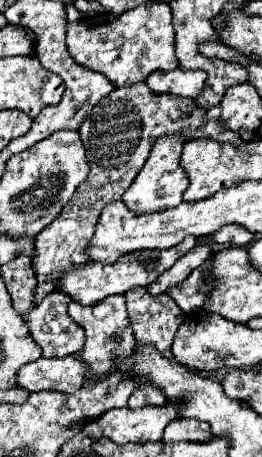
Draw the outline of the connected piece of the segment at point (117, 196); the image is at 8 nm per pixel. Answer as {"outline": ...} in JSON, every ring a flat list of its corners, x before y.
{"outline":[[145,82,129,88,115,88,91,110,91,114,79,128,91,172,87,180,79,184,73,198,63,206,61,214,35,236,35,256,31,262,37,278,35,304,41,304,43,296,55,290,55,280,59,280,63,272,69,272,71,268,79,268,89,262,87,246,95,232,97,218,103,206,113,200,121,200,123,192,131,186,141,166,145,164,155,140,175,132,185,134,189,140,205,136,217,142,231,142,237,146,241,144,239,134,223,128,219,120,205,120,205,110,195,106,193,100,149,92]]}

